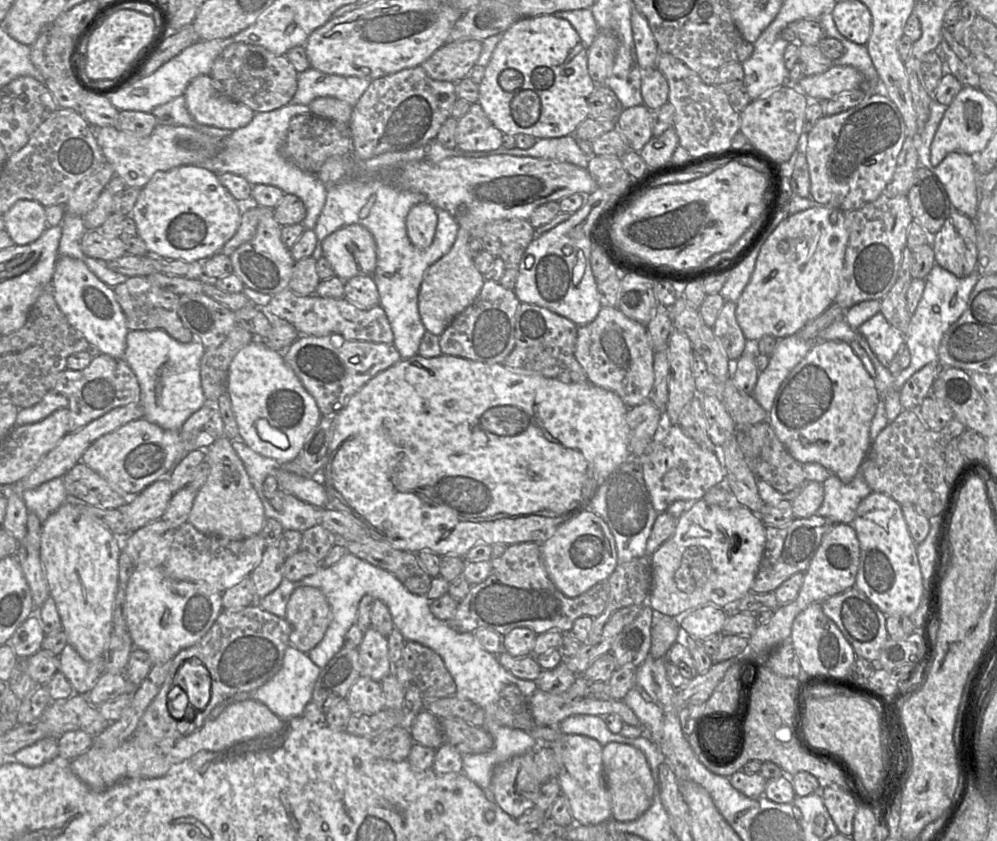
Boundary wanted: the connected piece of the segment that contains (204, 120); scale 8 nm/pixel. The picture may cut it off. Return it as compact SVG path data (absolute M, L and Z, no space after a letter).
M199 75L190 81L183 94L192 118L200 124L236 130L246 126L255 112L246 105L219 94L212 86L209 75Z

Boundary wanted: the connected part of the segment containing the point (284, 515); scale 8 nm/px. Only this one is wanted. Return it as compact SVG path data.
M286 494L281 511L275 510L265 497L260 498L266 518L276 519L284 530L303 532L320 524L321 509L306 503L292 494Z

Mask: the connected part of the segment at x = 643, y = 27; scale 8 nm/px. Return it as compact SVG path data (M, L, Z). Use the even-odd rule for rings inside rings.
M635 7L631 13L631 27L640 68L642 71L656 68L659 50L655 38L648 21Z

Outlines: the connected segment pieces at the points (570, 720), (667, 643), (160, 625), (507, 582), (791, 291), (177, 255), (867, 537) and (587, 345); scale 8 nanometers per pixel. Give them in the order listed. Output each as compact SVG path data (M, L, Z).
M571 715L561 721L557 727L565 734L579 734L591 737L602 746L616 742L616 739L625 741L626 738L621 734L610 732L605 724L604 717L597 715Z
M653 611L650 655L664 658L671 646L679 640L679 623L674 617Z
M136 566L126 587L126 626L134 648L148 653L153 665L170 661L182 649L198 643L223 611L222 595L206 584L178 581L168 577L162 567Z
M523 542L509 545L498 558L490 560L491 571L481 583L472 585L468 594L458 602L457 610L448 625L457 632L473 632L478 628L486 628L505 635L514 628L528 628L535 634L544 632L565 632L574 621L582 616L595 618L604 611L609 592L607 581L599 582L583 594L569 598L565 596L550 580L540 551L540 545L534 542Z
M815 206L781 221L761 247L750 281L736 301L736 319L749 342L757 342L767 335L777 339L795 335L834 303L848 238L844 211L837 208Z
M181 165L157 171L140 189L129 214L137 227L137 236L146 243L151 255L186 262L203 262L216 254L230 240L241 224L242 204L221 184L217 174L199 165Z
M872 491L856 509L850 524L860 545L860 561L855 587L863 592L885 615L911 616L924 594L922 573L901 505L892 497Z
M602 307L591 323L577 328L575 357L589 382L617 394L628 409L650 401L654 356L646 326L629 319L617 307Z

